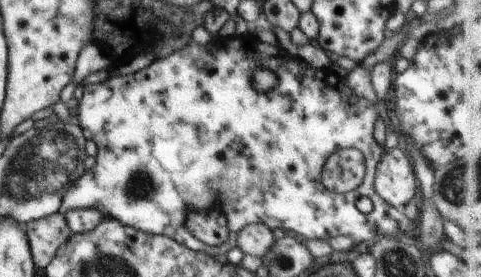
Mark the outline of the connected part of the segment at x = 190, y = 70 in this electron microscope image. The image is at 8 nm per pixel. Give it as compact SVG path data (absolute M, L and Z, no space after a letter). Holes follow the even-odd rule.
M237 36L227 37L223 41L214 39L206 45L200 45L199 43L189 41L183 43L185 46L181 48L181 45L175 46L172 50L167 50L161 58L155 59L153 64L150 64L147 68L137 71L132 75L125 75L120 77L108 76L105 80L93 84L88 84L82 87L82 90L78 93L78 106L75 110L77 114L79 124L82 128L83 134L86 140L93 140L97 145L98 152L96 155L96 164L87 171L80 171L79 177L75 182L69 186L63 197L61 208L58 210L61 214L65 214L68 210L75 209L97 209L101 214L104 214L106 218L112 217L124 225L136 228L137 230L151 233L153 235L165 235L173 240L184 244L187 248L194 250L195 252L205 252L206 255L212 257L227 255L227 252L232 248L238 246L236 243L238 232L250 224L263 223L270 229L283 228L288 234L301 234L306 241L308 240L329 240L333 236L351 236L357 243L365 240L371 240L377 234L383 236L401 237L405 231L411 230L414 223L411 222L403 212L397 210L394 206L387 204L374 189L374 176L376 173L376 166L379 164L383 150L381 146L375 141L375 121L377 120L377 109L373 106L372 102L369 102L366 98L357 96L346 82L346 79L340 77L329 68L317 69L310 66L307 62L297 58L297 66L293 64L293 60L289 60L287 56L283 58L285 64L279 62L279 66L275 68L275 72L278 76L278 85L269 92L269 94L259 94L257 90L251 90L252 74L253 71L261 64L267 66L267 62L271 62L273 58L257 58L253 54L253 49L248 47ZM349 147L355 147L359 149L365 157L367 176L361 181L361 184L355 191L349 191L348 193L336 193L325 188L322 183L322 166L324 162L335 151L346 149ZM361 196L367 196L373 202L373 209L369 213L361 213L357 209L355 202L361 198ZM213 206L219 208L221 212L226 216L228 221L228 239L218 247L212 247L201 242L193 233L189 233L186 230L186 220L188 213L193 211L207 211Z

